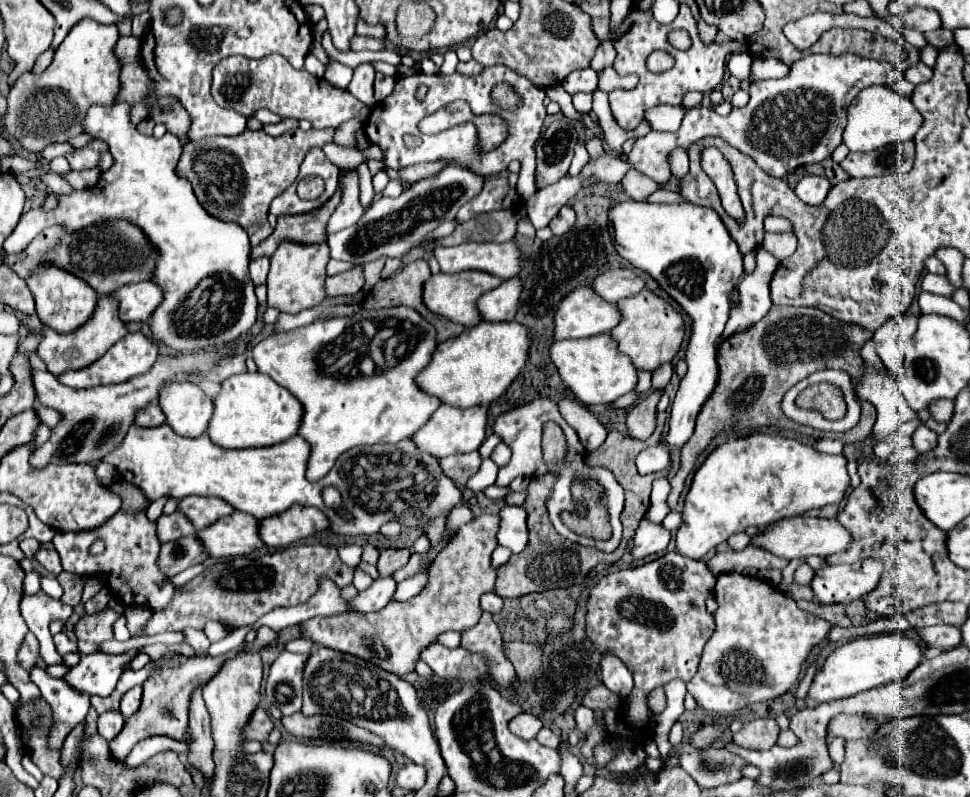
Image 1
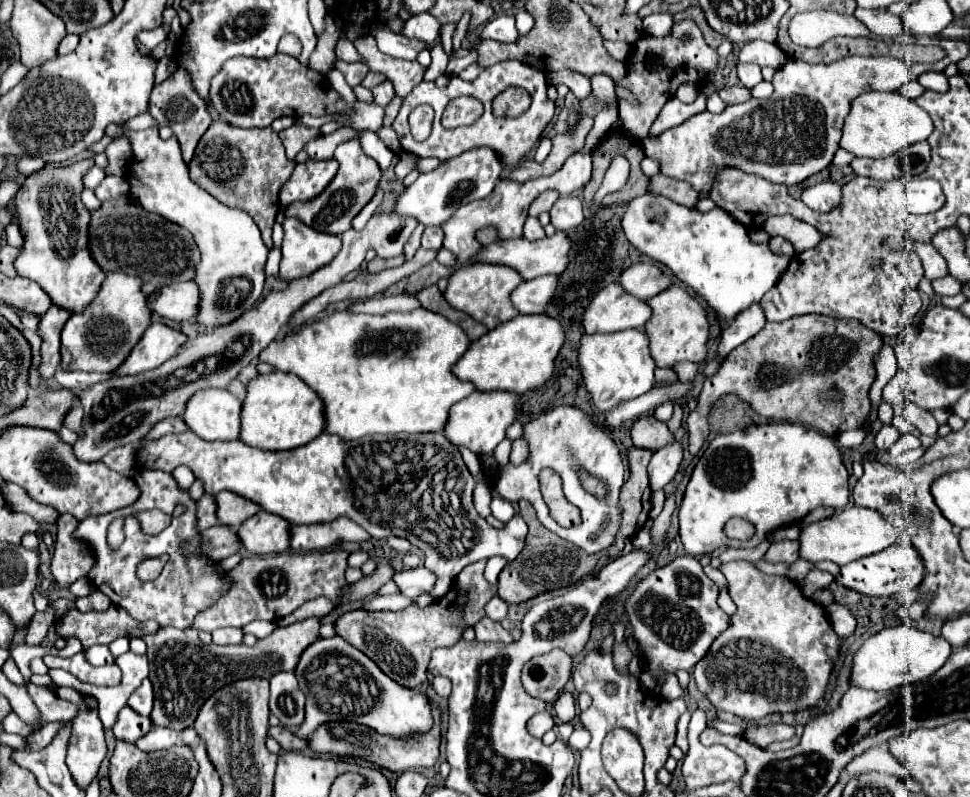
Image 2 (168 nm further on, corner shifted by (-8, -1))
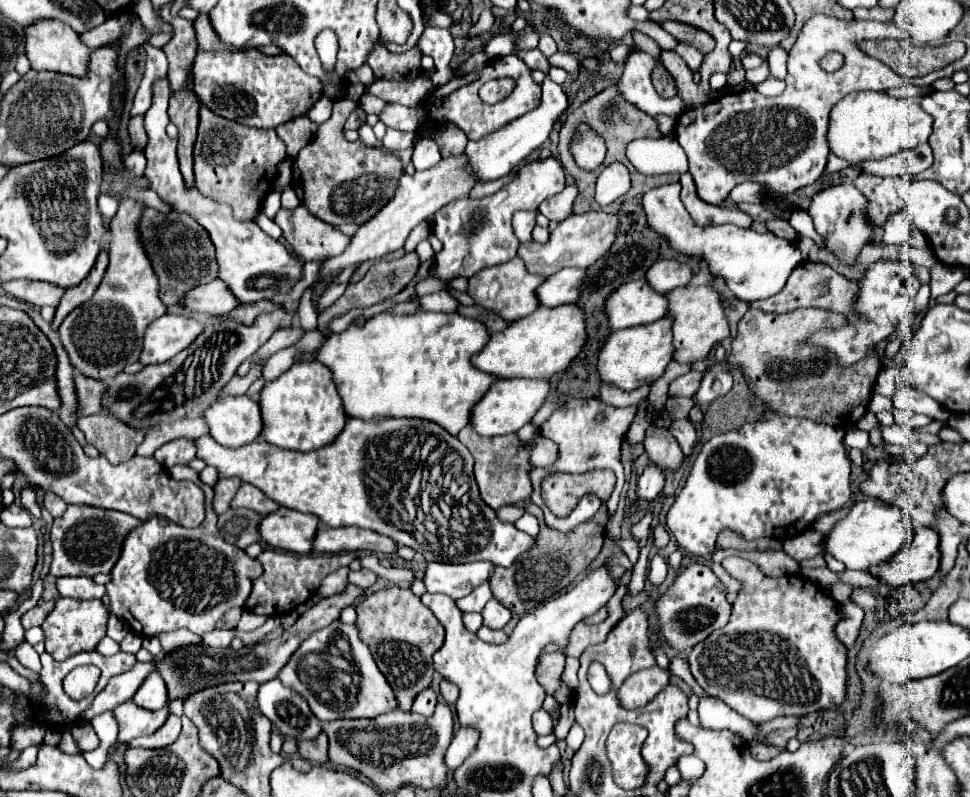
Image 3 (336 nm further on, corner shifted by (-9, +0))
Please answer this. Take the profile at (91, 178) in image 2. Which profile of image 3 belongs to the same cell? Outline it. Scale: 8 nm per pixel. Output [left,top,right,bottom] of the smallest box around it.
[123,150,147,176]

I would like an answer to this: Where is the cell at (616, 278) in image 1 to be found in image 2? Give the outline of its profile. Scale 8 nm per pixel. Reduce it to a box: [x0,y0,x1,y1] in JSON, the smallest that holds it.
[618,263,670,299]

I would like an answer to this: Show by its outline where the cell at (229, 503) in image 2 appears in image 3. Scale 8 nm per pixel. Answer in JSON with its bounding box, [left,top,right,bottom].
[231,482,281,516]

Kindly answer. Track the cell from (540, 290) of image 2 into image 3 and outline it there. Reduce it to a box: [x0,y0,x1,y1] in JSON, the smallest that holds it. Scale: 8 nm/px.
[537,268,585,306]

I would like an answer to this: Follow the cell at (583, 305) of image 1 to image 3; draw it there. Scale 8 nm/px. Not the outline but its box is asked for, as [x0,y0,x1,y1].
[607,282,667,330]

